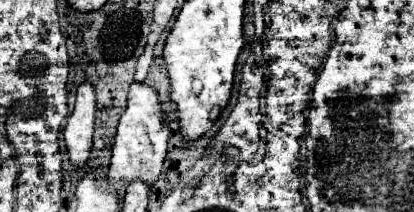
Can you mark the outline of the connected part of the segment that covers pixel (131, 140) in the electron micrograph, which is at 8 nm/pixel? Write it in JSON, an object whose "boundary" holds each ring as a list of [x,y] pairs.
{"boundary":[[[132,83],[128,93],[128,109],[120,119],[118,133],[112,145],[112,159],[108,169],[110,181],[122,181],[122,183],[134,183],[144,181],[150,191],[154,191],[154,183],[160,177],[162,163],[166,159],[166,143],[170,137],[170,129],[164,121],[164,115],[160,113],[160,101],[156,91],[146,83]]]}

